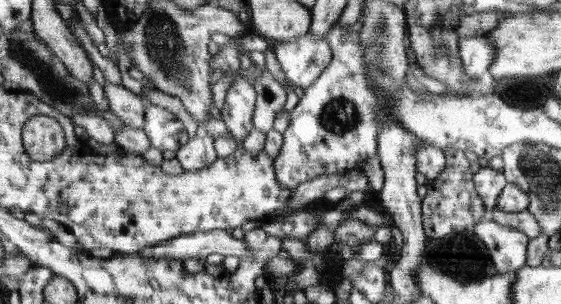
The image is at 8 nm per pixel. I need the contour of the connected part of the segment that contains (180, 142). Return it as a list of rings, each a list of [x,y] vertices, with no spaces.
[[[147,103],[143,130],[147,134],[152,148],[173,150],[184,147],[189,140],[189,133],[184,124],[172,112],[160,106]]]

